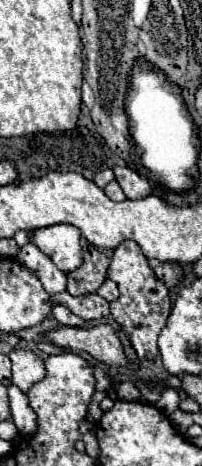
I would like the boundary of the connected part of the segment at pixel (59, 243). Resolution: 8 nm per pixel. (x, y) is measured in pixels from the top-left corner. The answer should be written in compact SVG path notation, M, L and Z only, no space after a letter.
M62 223L44 227L32 235L32 243L36 243L36 247L40 247L40 251L44 251L44 255L48 255L64 273L72 273L84 263L80 239L82 235L78 227Z

